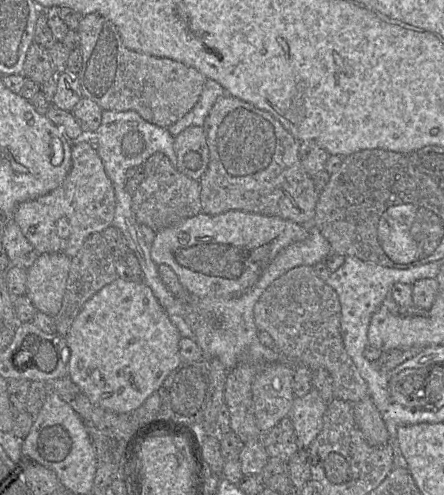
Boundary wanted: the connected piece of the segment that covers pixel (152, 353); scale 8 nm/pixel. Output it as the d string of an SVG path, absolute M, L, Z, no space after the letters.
M118 277L83 305L67 332L67 377L94 405L118 414L131 414L158 391L168 375L183 361L179 353L181 338L178 329L146 283Z

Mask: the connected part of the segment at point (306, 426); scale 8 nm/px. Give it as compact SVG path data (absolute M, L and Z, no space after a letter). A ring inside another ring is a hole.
M315 389L303 397L294 398L289 418L295 429L299 449L308 449L320 433L326 408L327 402Z

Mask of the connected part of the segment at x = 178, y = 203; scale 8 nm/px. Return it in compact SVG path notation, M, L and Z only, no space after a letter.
M161 152L151 155L145 162L145 168L146 178L140 183L132 196L132 208L140 225L148 226L155 232L158 232L179 221L201 213L200 181L191 179L177 170L173 167L169 158Z

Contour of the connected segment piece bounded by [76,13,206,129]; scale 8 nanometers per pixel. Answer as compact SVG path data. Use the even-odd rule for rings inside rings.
M97 13L83 16L76 31L82 55L78 79L83 98L93 100L103 110L135 111L147 122L167 129L198 102L206 77L197 69L128 49L115 24Z

